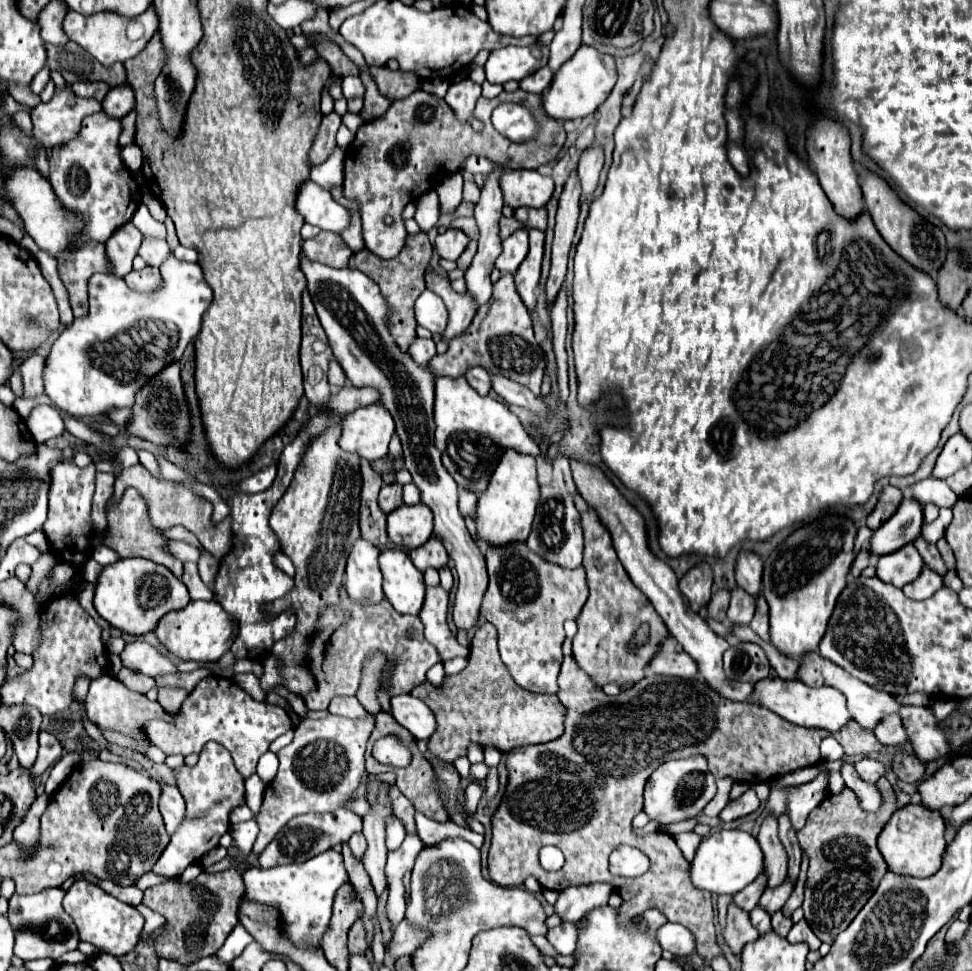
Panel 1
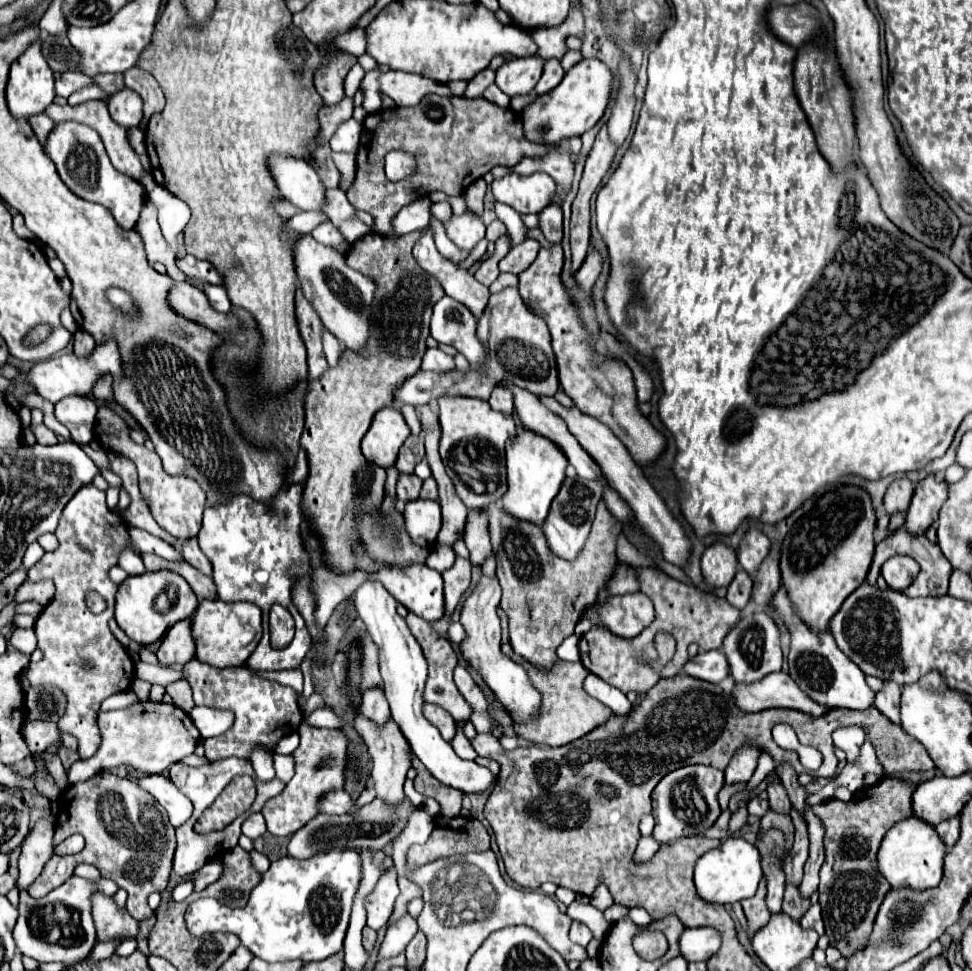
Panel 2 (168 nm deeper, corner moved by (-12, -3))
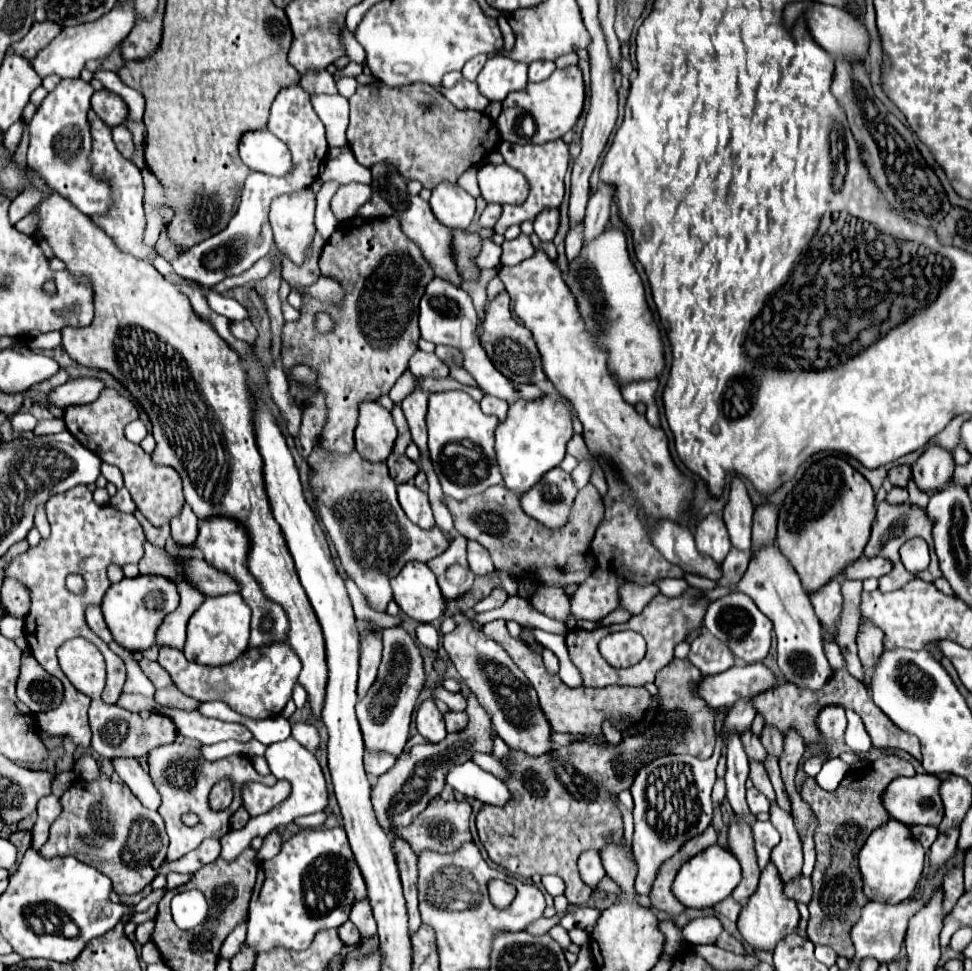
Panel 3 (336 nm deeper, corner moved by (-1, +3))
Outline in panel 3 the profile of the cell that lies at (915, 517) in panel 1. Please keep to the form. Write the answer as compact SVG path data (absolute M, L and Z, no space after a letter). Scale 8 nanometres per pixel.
M928 446L912 466L912 480L926 494L942 490L952 480L952 474L954 474L952 454L940 446Z

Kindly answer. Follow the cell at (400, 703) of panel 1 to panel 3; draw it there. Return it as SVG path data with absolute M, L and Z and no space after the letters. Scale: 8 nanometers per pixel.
M424 700L416 710L416 726L418 732L428 738L430 742L440 742L446 738L444 730L444 716L436 708L434 700Z

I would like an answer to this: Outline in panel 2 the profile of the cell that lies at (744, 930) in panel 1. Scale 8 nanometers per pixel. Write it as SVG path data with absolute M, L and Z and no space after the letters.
M761 880L757 894L753 898L741 900L741 906L743 906L747 922L749 922L749 934L755 934L757 928L761 928L771 918L771 912L769 912L767 904L765 904L765 894L767 894L765 880Z

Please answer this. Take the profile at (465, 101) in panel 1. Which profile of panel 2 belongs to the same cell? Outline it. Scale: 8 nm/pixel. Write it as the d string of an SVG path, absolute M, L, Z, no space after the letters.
M485 68L485 70L481 70L479 74L475 74L475 76L469 80L469 86L467 86L467 90L465 90L465 96L467 96L467 98L477 98L477 96L481 96L483 90L485 90L489 84L493 84L493 82L495 82L495 70Z

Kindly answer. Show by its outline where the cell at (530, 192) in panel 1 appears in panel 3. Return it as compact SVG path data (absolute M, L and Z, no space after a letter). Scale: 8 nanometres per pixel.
M484 164L478 170L482 198L494 204L522 204L530 194L526 178L508 164Z

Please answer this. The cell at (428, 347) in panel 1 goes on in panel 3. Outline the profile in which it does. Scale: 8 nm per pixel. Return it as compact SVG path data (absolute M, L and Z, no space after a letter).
M418 350L410 358L410 372L418 378L422 376L436 376L436 378L446 378L448 376L448 366L434 354L434 352L422 352Z

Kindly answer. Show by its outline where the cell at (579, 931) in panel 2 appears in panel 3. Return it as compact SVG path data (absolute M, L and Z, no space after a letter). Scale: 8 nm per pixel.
M584 906L584 908L576 910L574 914L566 914L560 924L562 924L566 930L572 930L572 928L582 928L582 930L584 930L586 926L594 924L594 922L598 920L598 916L600 916L600 910L598 910L598 908L594 908L594 906Z

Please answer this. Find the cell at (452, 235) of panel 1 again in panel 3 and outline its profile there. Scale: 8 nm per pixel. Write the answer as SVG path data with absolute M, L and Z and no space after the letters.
M442 182L432 190L430 208L440 224L450 230L466 230L474 218L476 202L458 184Z

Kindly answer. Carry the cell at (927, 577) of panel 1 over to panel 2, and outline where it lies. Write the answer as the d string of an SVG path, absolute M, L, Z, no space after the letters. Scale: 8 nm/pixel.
M905 528L887 532L887 536L877 544L865 582L867 582L867 584L877 584L877 578L879 578L878 573L880 572L881 566L886 560L891 558L891 556L895 556L895 554L911 556L911 558L919 564L919 574L917 574L917 578L911 582L911 586L907 586L907 588L903 590L903 594L907 594L907 596L943 596L943 594L947 594L949 576L951 576L951 572L953 572L949 560L941 554L941 548L939 548L937 544L933 544L925 534L911 534L911 532L905 530Z

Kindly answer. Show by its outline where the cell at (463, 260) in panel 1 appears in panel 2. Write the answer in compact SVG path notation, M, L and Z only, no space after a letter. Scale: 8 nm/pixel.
M493 220L489 226L487 226L487 240L489 242L495 242L495 238L499 238L501 234L505 234L507 230L505 230L505 224L501 222L501 220Z

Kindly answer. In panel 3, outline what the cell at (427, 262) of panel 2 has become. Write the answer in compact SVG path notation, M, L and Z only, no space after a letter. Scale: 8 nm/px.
M382 162L372 166L370 170L372 170L374 196L372 196L370 202L366 202L362 208L358 208L356 216L358 218L378 218L378 216L388 214L388 210L390 210L390 214L400 220L400 228L406 234L406 238L422 250L422 256L428 260L428 264L434 270L434 276L460 286L462 284L462 272L458 272L458 264L454 264L454 250L452 250L450 230L446 226L438 224L438 220L434 218L434 214L432 214L426 200L422 200L420 196L408 196L406 182L400 176L388 172Z

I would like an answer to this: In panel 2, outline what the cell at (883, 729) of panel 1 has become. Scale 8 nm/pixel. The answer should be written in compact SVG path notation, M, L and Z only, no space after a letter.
M883 680L883 688L875 692L875 706L895 724L899 724L899 696L901 686L893 680Z

